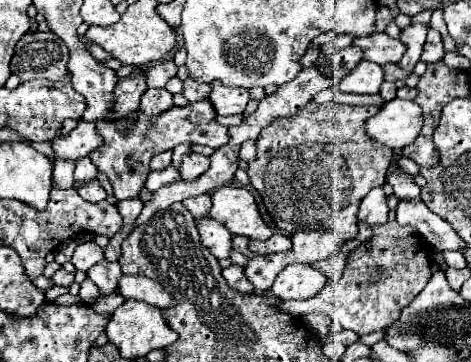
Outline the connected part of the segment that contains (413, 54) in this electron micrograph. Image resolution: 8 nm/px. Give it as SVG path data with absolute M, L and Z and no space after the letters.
M412 24L408 26L406 30L402 30L402 36L400 40L406 44L406 54L402 56L400 60L400 66L408 72L414 70L416 62L420 60L420 54L422 54L422 46L424 46L424 38L426 38L426 32L428 32L428 24Z

